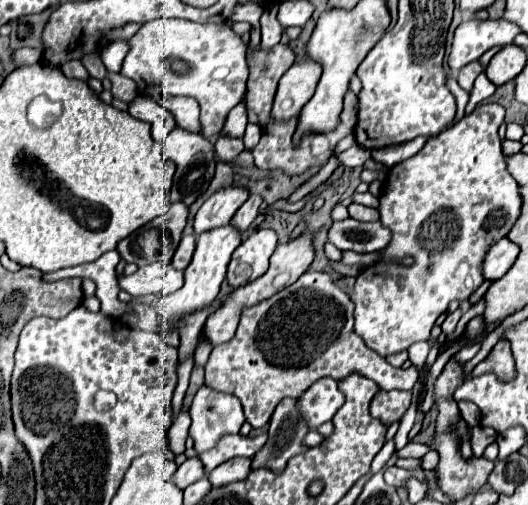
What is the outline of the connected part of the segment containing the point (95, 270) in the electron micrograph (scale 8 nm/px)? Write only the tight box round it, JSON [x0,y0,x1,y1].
[45,250,129,318]

